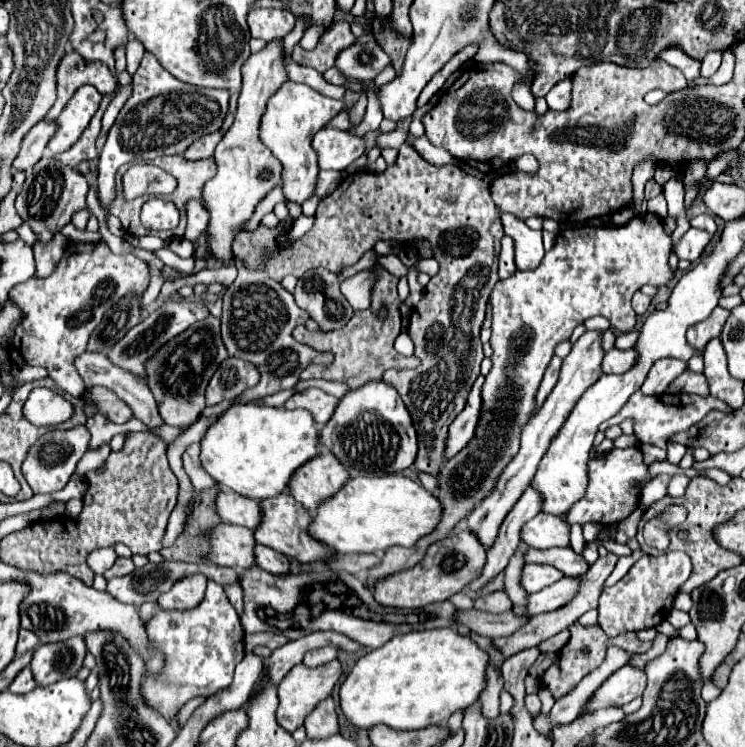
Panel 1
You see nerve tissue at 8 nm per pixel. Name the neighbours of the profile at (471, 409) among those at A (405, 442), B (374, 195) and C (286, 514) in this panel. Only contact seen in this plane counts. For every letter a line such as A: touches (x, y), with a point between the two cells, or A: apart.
A: apart
B: touches (456, 415)
C: apart

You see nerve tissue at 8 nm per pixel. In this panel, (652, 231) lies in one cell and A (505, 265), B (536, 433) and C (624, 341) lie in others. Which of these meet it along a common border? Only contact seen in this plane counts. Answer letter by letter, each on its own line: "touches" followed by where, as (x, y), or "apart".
A: touches (508, 277)
B: touches (516, 453)
C: touches (626, 331)

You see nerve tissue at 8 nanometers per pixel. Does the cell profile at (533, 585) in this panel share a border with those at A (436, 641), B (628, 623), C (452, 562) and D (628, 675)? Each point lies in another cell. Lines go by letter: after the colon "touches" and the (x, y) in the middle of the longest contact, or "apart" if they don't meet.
A: apart
B: apart
C: apart
D: apart

